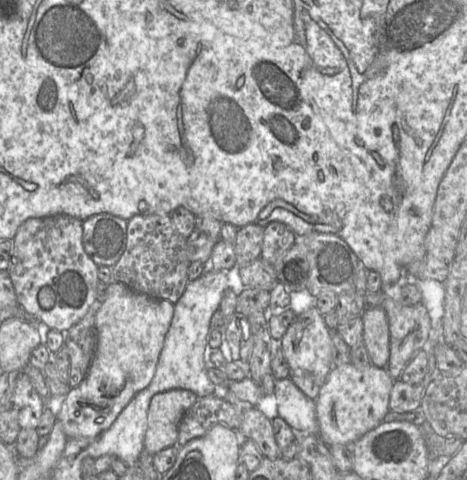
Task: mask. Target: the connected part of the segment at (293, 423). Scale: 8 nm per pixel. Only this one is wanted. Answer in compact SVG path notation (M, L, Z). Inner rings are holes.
M288 377L275 379L278 416L293 429L318 434L315 400L308 398Z

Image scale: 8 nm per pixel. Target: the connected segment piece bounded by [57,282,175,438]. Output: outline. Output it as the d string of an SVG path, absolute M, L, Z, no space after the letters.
M120 282L107 285L106 298L98 304L96 314L96 349L82 382L71 388L62 399L57 420L61 422L68 438L93 438L106 431L116 420L130 400L146 388L156 371L156 366L170 327L174 306L166 299L157 299L140 294Z

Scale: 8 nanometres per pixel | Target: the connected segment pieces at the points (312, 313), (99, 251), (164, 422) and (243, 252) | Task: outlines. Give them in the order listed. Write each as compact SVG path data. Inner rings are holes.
M317 307L298 314L280 341L290 372L296 376L312 376L314 382L322 387L333 368L331 337L332 332Z
M99 213L82 222L82 242L85 252L98 266L112 267L126 246L128 220Z
M172 389L158 393L148 409L144 449L151 455L177 444L178 425L198 399L190 390Z
M247 224L238 229L235 240L236 266L244 267L261 257L265 225Z

